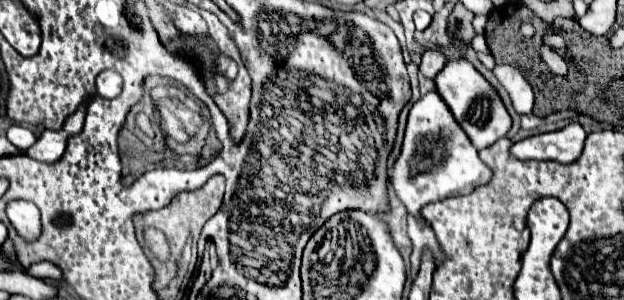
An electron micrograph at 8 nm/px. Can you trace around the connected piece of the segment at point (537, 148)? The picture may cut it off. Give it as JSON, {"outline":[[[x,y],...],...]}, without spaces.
{"outline":[[[578,122],[568,124],[562,130],[530,136],[512,144],[510,154],[520,160],[554,160],[560,164],[572,164],[584,148],[586,132]]]}

